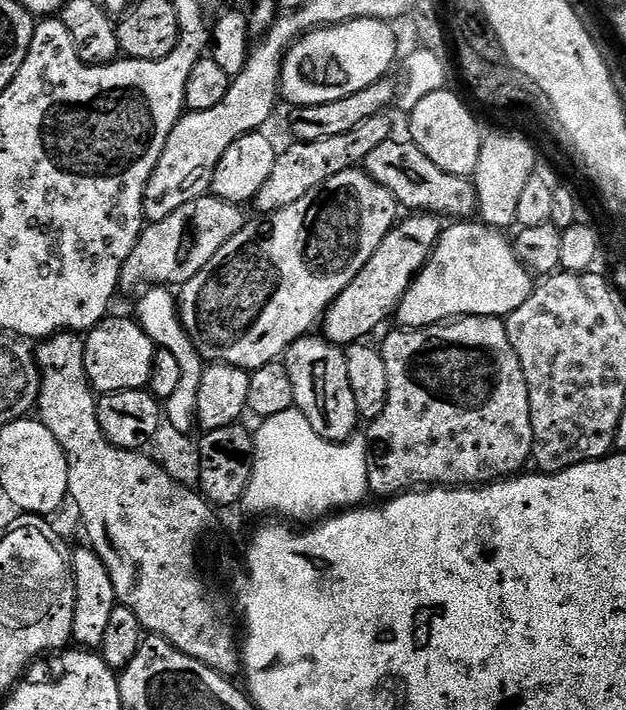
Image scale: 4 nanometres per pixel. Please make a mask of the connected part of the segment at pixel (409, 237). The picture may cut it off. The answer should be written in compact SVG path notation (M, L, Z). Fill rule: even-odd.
M412 214L409 220L401 219L392 231L382 238L382 246L374 250L370 262L338 294L338 298L325 312L322 321L322 335L331 344L347 346L359 344L369 339L378 326L388 324L393 319L400 299L414 282L417 274L424 269L430 254L435 250L442 231L441 217L435 214Z

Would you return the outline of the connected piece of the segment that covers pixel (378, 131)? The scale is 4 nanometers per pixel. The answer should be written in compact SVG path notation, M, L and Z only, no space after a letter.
M381 114L374 118L366 118L366 122L361 122L359 126L354 126L354 130L349 130L347 134L338 134L334 138L326 138L322 142L302 142L301 140L289 143L289 148L281 147L276 153L276 161L271 173L266 178L266 183L262 185L262 190L258 190L254 201L257 213L267 214L286 210L286 206L294 206L298 198L306 198L310 190L322 186L334 174L342 174L359 169L364 163L364 159L382 142L393 139L391 115Z

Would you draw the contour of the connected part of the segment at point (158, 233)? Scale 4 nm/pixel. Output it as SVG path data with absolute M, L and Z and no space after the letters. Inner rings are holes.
M211 194L200 196L194 202L186 202L186 206L178 206L174 214L166 214L166 218L153 220L145 227L144 233L138 238L130 258L120 271L119 291L136 292L149 286L182 286L244 229L245 209L239 204L231 204Z

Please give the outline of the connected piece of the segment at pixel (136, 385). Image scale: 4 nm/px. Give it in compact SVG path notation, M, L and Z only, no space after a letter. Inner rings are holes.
M109 315L87 333L84 349L88 380L97 393L139 392L147 389L150 370L154 368L154 354L158 349L135 319Z

